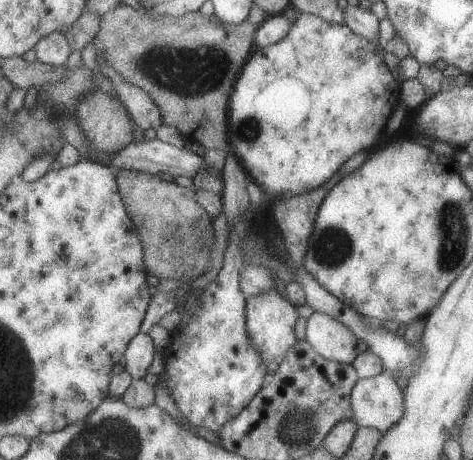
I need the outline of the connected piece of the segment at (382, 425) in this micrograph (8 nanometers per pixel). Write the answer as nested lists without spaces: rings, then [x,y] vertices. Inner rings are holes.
[[[386,372],[357,379],[349,397],[353,421],[358,426],[384,433],[404,413],[402,393],[394,378]]]

